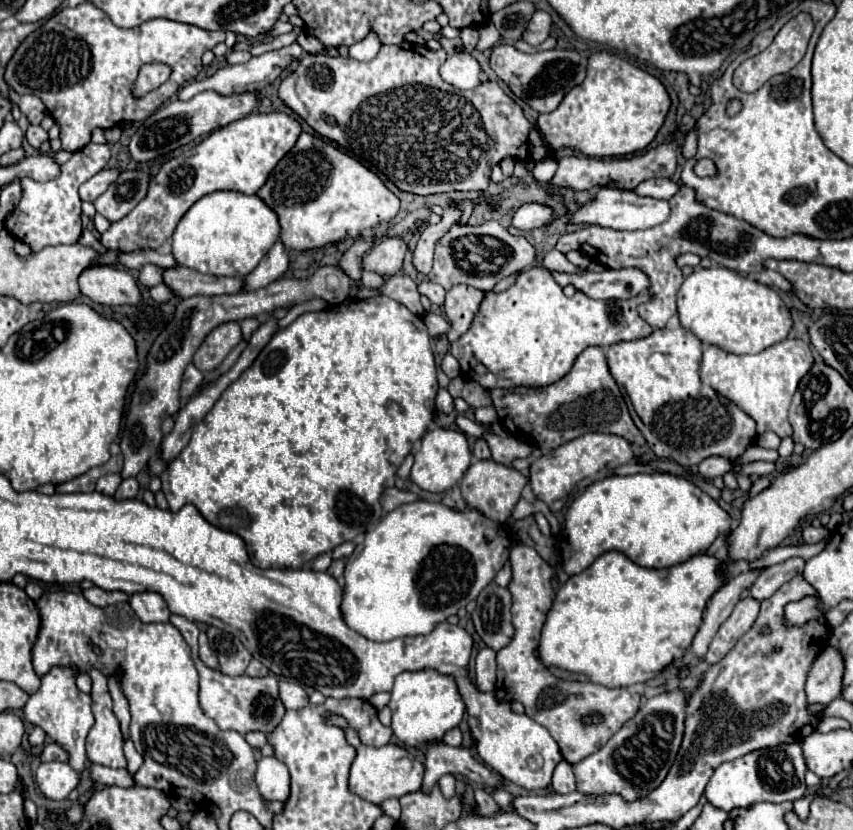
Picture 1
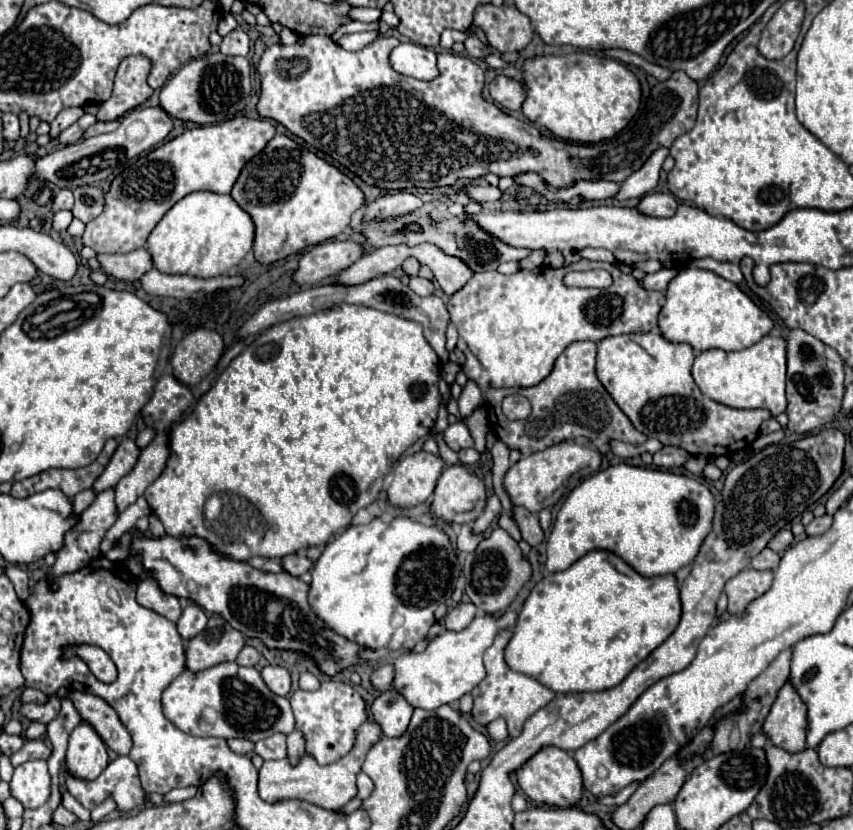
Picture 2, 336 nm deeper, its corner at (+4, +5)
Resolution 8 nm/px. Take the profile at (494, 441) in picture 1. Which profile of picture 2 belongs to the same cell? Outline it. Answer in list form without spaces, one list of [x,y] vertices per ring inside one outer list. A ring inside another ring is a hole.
[[[460,420],[460,422],[454,422],[450,424],[446,430],[444,430],[444,440],[446,444],[452,448],[452,450],[460,450],[460,448],[472,448],[474,446],[474,438],[468,430],[468,426]]]

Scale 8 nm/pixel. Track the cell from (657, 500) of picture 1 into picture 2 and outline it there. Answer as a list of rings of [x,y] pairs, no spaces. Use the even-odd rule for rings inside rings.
[[[616,464],[586,478],[568,494],[548,540],[546,568],[560,572],[590,550],[610,550],[642,576],[676,574],[696,558],[712,518],[714,498],[702,482],[666,470]]]

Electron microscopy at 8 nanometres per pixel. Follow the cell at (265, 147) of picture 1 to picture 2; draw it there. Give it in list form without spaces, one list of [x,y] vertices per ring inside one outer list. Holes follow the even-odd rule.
[[[238,116],[222,124],[196,126],[172,138],[138,158],[112,180],[112,186],[106,192],[106,210],[94,222],[86,224],[82,236],[84,246],[90,246],[98,254],[126,254],[144,248],[154,226],[186,194],[198,190],[230,194],[244,164],[262,152],[274,136],[276,126],[270,120]]]

